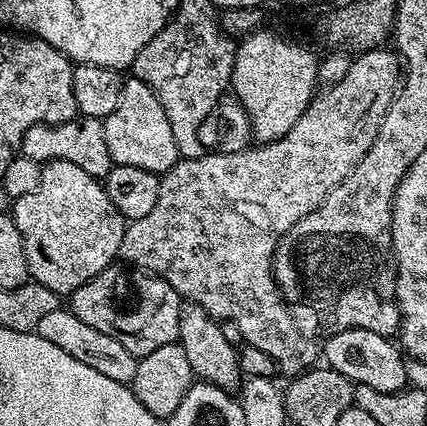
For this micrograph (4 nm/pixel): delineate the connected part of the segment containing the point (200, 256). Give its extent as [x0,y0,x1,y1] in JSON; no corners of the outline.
[118,49,404,377]

